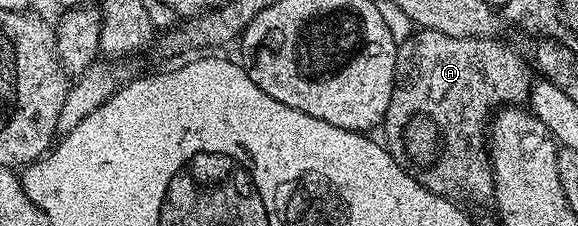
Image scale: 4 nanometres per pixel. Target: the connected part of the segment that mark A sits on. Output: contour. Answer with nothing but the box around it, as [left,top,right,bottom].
[383,30,529,198]

